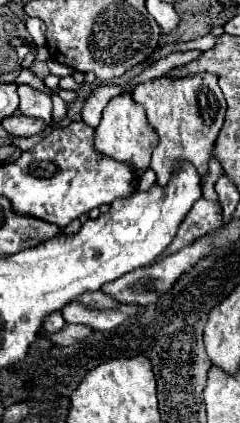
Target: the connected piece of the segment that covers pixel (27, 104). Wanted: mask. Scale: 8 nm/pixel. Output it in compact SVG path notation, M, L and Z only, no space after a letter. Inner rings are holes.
M19 86L17 88L19 94L19 112L23 116L35 116L35 118L43 118L49 120L51 118L51 96L35 90L31 86Z

